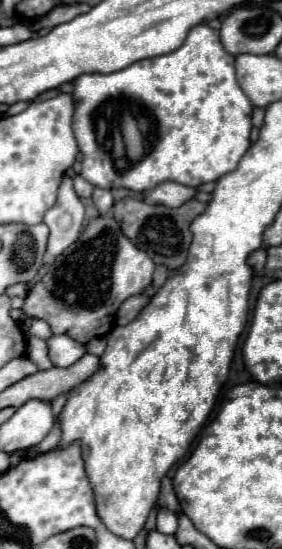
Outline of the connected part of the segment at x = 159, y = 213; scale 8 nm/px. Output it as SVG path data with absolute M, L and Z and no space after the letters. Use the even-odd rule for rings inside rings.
M124 197L114 203L114 219L120 221L122 233L140 249L146 251L156 265L166 265L168 271L178 271L188 257L188 249L192 243L190 223L206 211L206 203L196 199L184 203L182 207L168 209L164 205L148 205L146 201L138 201L134 197Z

